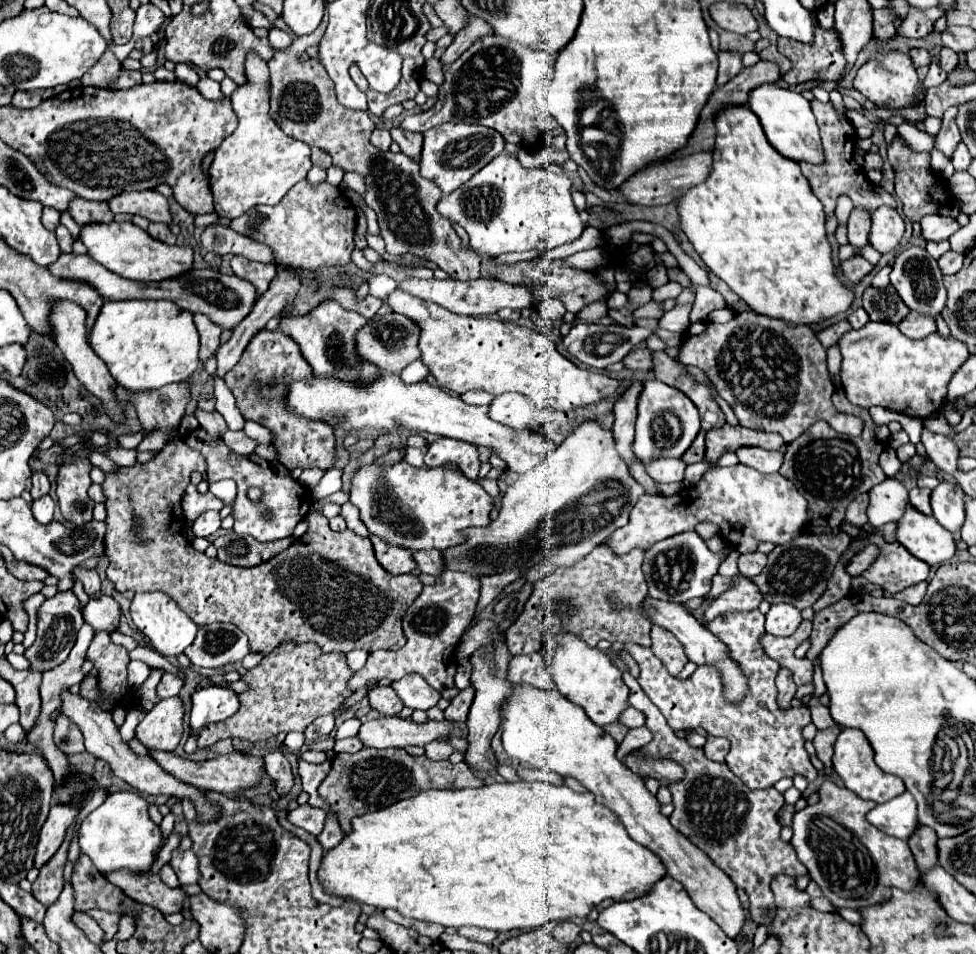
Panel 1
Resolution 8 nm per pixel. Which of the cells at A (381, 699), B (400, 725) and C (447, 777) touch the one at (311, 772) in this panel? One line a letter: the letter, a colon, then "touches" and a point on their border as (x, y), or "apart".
A: apart
B: apart
C: touches (321, 783)

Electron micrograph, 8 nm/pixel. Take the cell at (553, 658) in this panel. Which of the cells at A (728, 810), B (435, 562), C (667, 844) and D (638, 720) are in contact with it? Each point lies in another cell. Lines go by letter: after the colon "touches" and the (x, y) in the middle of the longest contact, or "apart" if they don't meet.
A: touches (627, 688)
B: apart
C: touches (579, 706)
D: touches (622, 713)

